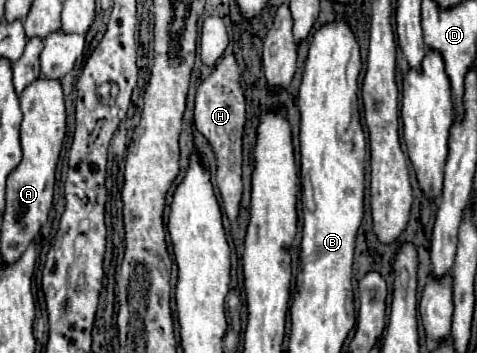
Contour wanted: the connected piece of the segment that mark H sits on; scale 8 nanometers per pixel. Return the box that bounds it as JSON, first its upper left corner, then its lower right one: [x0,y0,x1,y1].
[194,54,244,222]

